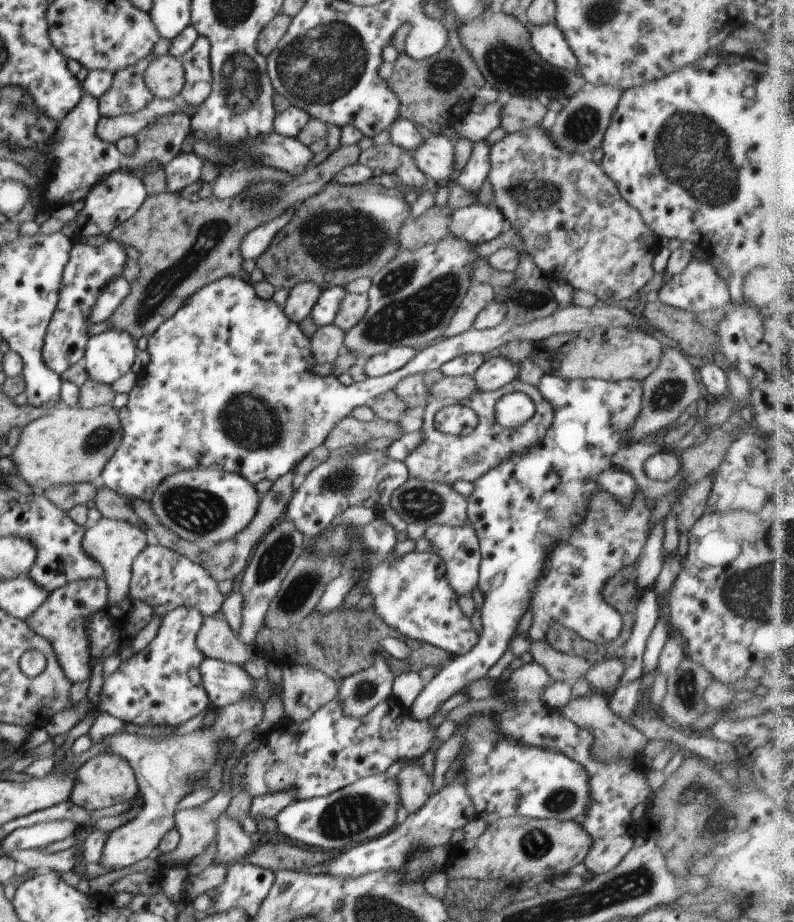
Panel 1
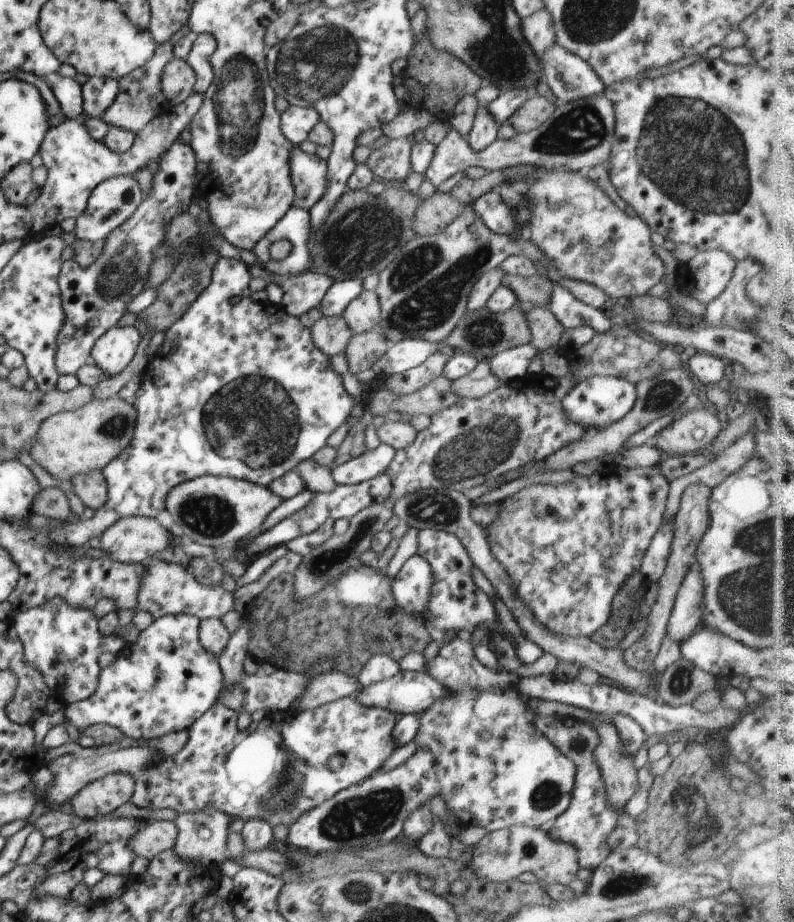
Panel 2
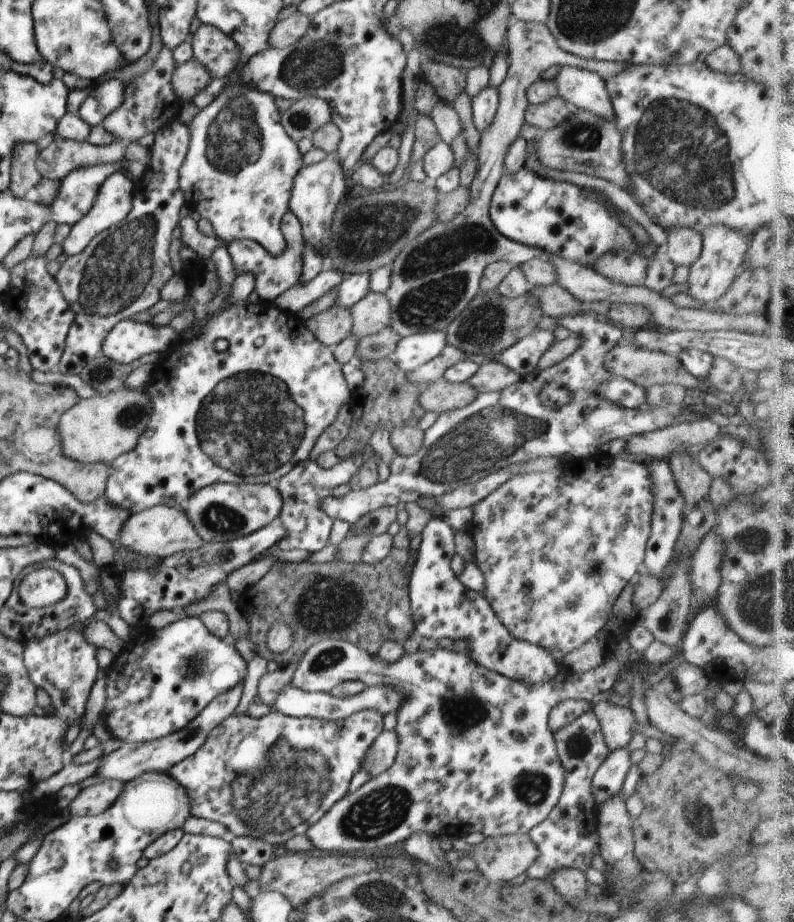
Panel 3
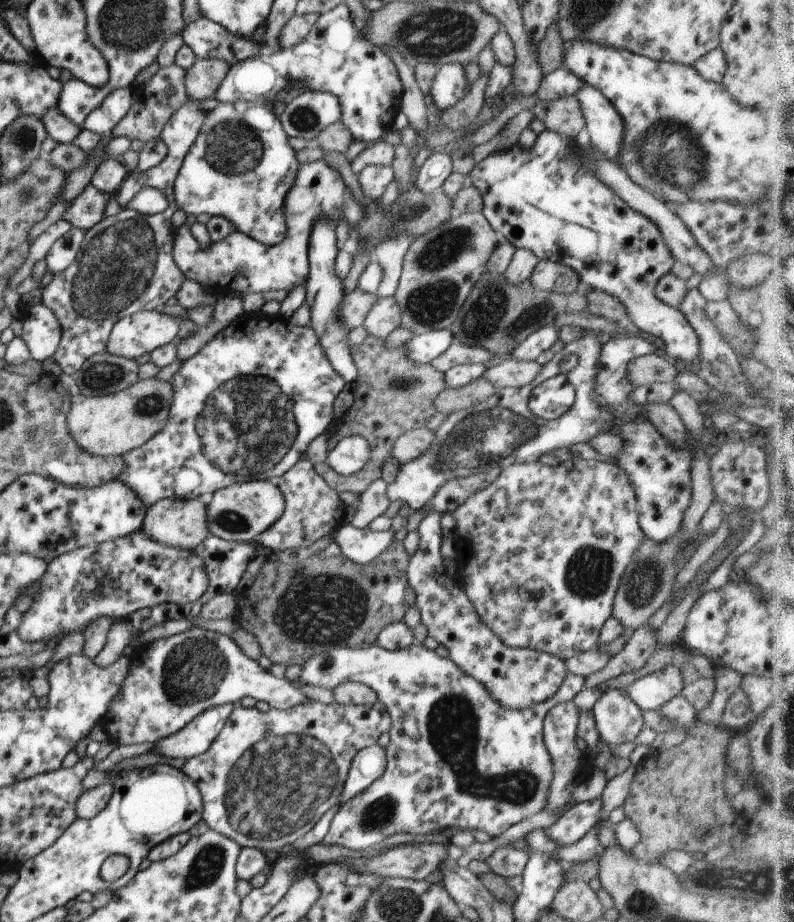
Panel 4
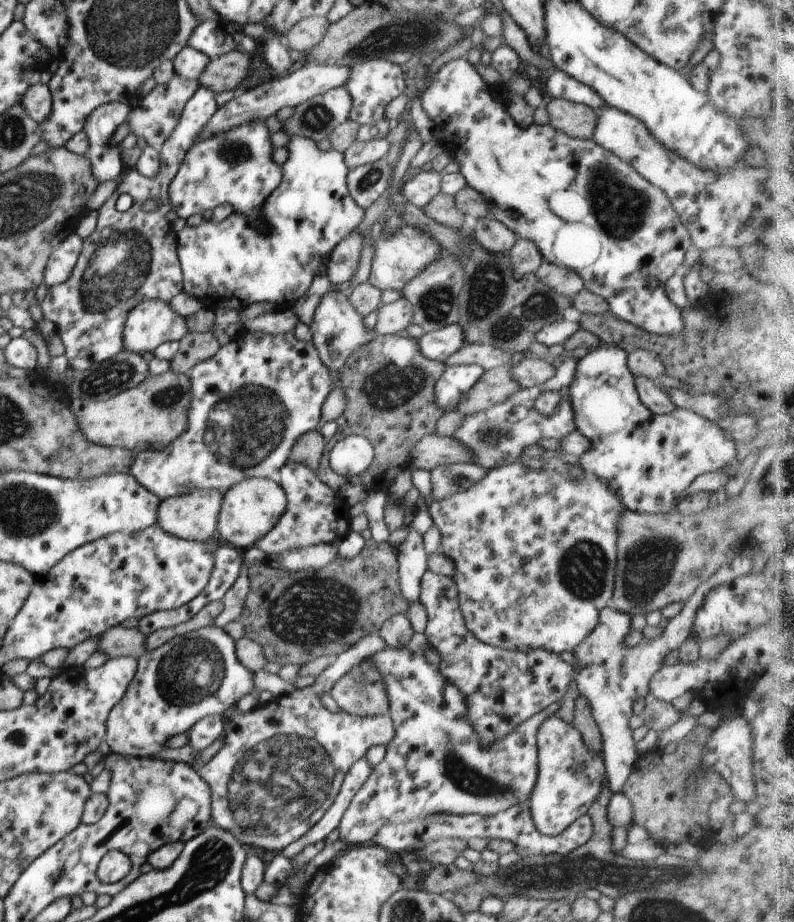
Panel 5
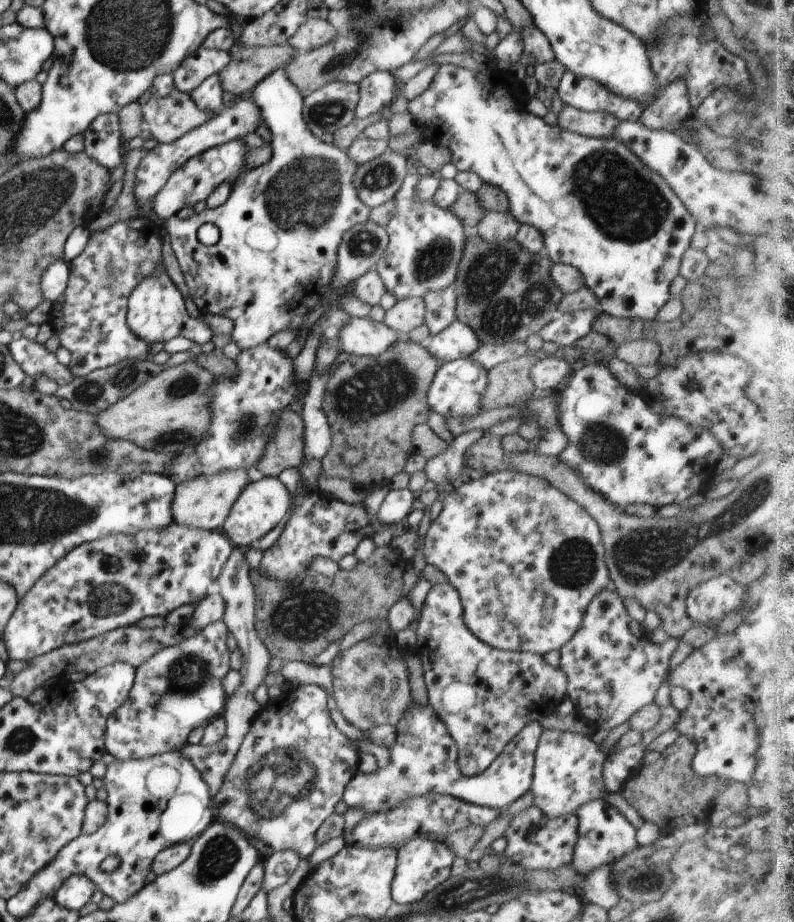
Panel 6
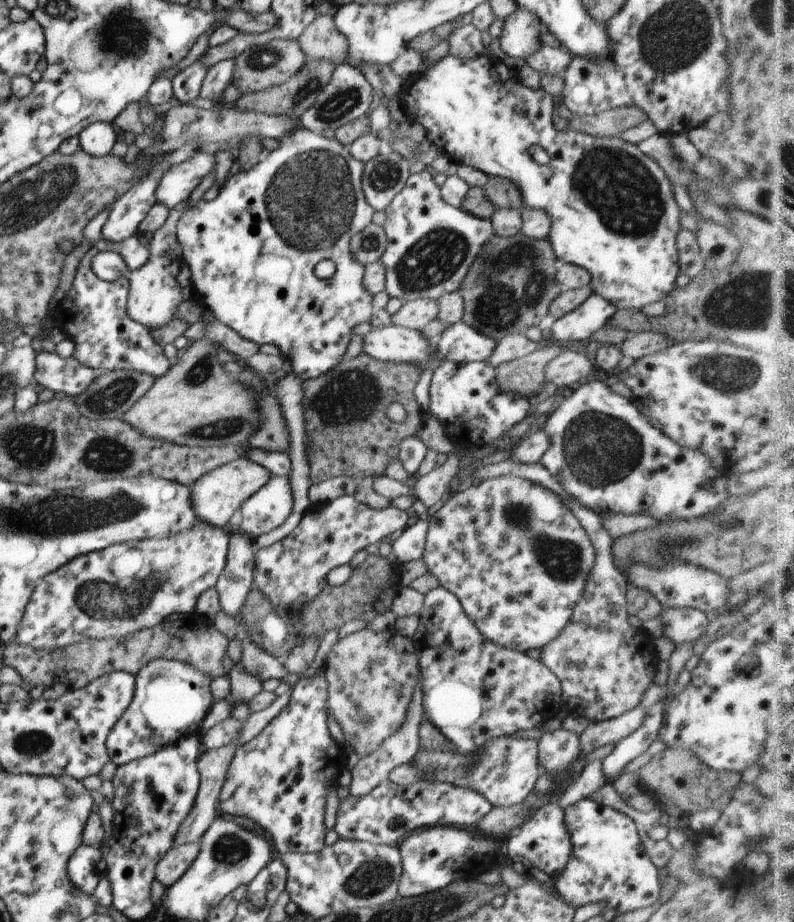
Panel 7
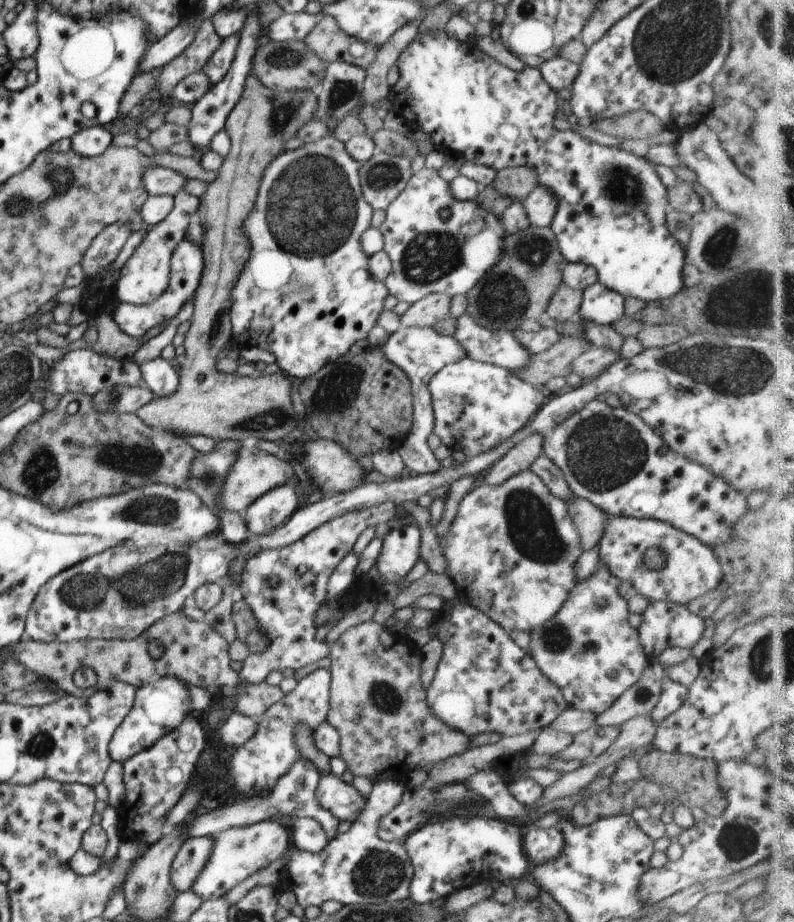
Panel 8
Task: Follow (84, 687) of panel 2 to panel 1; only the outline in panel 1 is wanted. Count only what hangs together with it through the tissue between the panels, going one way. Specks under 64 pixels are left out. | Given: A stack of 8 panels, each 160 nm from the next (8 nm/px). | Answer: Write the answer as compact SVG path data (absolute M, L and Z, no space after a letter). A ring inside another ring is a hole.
M104 578L77 579L53 590L25 620L30 630L45 638L52 645L59 668L65 672L65 677L72 685L87 682L92 676L90 669L91 644L85 627L87 619L107 605L107 592L107 582Z

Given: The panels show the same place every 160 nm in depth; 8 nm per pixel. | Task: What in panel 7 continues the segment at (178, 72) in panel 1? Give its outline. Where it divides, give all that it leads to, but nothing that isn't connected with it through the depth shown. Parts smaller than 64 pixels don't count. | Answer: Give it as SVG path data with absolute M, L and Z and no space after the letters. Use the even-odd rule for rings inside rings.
M274 39L264 45L249 47L240 56L237 56L235 59L236 73L232 83L239 88L241 94L277 87L301 71L305 62L306 56L297 41Z

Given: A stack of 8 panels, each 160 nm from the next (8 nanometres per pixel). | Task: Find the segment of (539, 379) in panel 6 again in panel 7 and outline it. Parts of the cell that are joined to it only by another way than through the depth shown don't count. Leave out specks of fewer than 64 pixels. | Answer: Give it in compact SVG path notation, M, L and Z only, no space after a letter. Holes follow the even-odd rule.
M566 350L548 363L545 370L546 382L560 387L572 386L580 380L595 376L592 362L580 352Z

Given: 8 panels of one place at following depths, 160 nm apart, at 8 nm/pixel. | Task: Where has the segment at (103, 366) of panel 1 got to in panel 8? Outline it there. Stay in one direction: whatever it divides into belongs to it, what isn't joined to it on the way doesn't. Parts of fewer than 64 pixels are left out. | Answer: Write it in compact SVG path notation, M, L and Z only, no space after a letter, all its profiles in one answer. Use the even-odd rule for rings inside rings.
M180 191L174 198L175 204L172 212L162 222L147 226L146 236L142 238L134 254L128 258L120 270L120 280L116 287L117 302L148 306L150 302L154 302L156 298L160 298L167 292L168 284L170 284L172 254L176 246L185 239L191 216L198 211L198 206L200 206L199 198L185 191Z

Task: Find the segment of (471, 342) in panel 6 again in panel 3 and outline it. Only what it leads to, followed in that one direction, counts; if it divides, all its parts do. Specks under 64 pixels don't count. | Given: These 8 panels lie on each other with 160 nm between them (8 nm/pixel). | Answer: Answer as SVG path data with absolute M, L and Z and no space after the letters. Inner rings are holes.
M425 331L402 337L392 359L403 372L418 370L433 360L447 346L444 331Z

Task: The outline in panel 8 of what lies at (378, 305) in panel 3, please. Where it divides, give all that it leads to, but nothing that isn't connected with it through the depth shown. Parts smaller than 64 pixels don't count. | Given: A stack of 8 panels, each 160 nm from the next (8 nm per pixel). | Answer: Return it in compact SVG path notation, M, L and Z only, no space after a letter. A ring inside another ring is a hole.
M432 293L415 303L400 317L404 327L432 327L436 322L451 316L451 297Z

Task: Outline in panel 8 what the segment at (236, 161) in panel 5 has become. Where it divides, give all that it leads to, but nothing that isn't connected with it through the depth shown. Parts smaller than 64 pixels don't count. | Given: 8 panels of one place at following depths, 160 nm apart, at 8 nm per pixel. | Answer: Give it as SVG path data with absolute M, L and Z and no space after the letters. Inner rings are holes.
M152 166L144 172L144 188L149 196L168 195L175 197L184 186L188 178L168 167Z

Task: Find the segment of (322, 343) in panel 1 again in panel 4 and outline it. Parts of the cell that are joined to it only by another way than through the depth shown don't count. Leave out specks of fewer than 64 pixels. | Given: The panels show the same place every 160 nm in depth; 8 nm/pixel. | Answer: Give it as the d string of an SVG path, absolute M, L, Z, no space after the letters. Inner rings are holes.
M357 287L351 294L346 294L342 304L338 306L340 312L340 322L346 330L352 331L354 328L363 327L364 320L377 300L376 294L368 294Z

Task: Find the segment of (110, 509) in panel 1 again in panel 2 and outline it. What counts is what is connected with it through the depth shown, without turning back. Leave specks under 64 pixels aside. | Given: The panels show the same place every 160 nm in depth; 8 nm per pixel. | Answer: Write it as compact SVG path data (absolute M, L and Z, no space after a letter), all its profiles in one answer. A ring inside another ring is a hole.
M94 470L82 477L71 480L76 496L84 503L85 508L98 511L108 500L107 482L101 470Z

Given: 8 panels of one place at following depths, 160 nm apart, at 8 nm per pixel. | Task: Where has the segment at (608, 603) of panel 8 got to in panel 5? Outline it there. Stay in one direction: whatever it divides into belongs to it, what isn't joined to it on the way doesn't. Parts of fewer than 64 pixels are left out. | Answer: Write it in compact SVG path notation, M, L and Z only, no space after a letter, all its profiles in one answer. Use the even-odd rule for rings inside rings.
M756 547L751 552L736 555L729 564L724 564L704 584L700 584L692 597L684 603L684 608L680 610L680 613L665 624L662 636L658 636L654 640L644 638L638 646L628 648L624 644L624 637L631 631L631 616L613 610L611 607L606 607L600 612L600 620L598 620L596 628L592 630L592 634L588 634L588 638L584 638L584 642L580 642L580 646L576 646L576 650L572 652L578 666L580 666L580 670L573 674L573 679L578 684L580 695L588 700L592 717L600 730L601 754L612 793L623 791L624 784L631 777L635 762L639 758L636 755L633 731L628 725L634 714L634 702L640 696L647 697L649 695L650 680L663 666L664 656L676 648L680 649L680 646L693 633L694 618L702 606L702 602L704 602L704 596L720 584L757 571L762 564L763 550L764 547Z

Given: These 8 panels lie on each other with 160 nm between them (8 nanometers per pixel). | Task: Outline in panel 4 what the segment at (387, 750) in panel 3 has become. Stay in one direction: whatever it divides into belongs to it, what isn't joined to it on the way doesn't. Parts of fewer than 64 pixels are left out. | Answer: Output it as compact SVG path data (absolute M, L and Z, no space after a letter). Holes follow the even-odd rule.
M372 744L372 746L361 749L356 754L347 775L339 801L340 807L380 778L386 770L386 764L388 764L386 750L380 744Z

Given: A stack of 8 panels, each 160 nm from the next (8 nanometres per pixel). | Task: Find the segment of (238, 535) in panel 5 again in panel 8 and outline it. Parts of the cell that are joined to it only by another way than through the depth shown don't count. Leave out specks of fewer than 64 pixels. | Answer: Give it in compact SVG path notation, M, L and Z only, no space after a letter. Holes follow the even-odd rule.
M283 485L256 498L246 510L245 524L255 535L266 535L285 524L298 509L294 488Z

